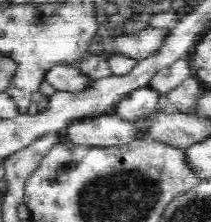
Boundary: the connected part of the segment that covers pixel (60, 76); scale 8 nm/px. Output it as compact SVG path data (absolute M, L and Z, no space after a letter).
M73 64L54 66L46 74L45 80L58 92L68 92L71 94L81 94L97 81L88 72L82 71L80 67Z

